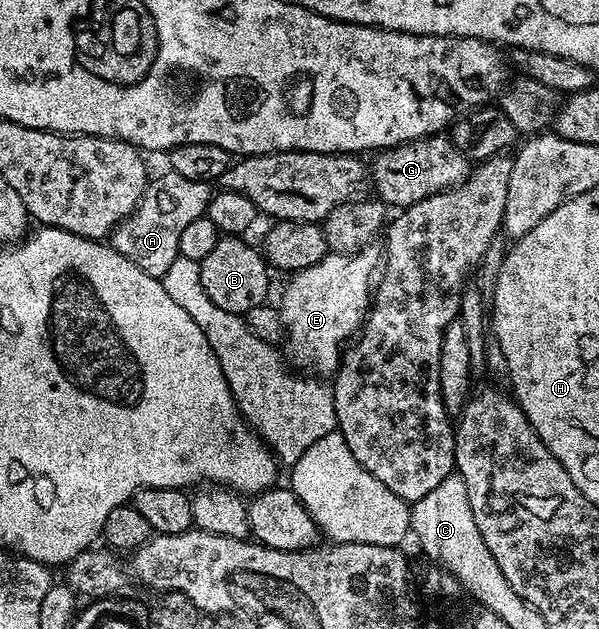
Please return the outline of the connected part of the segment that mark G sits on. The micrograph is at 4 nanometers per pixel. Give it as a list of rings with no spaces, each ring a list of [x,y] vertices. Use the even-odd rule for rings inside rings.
[[[437,134],[435,136],[424,136],[420,140],[412,140],[409,144],[399,144],[396,148],[386,148],[375,153],[374,159],[376,161],[373,164],[370,164],[370,180],[373,180],[376,183],[376,192],[375,195],[379,199],[383,200],[385,205],[393,206],[392,204],[397,204],[397,209],[403,210],[411,206],[411,204],[417,204],[419,200],[424,200],[427,196],[433,196],[439,192],[444,192],[447,188],[454,188],[457,184],[462,183],[462,181],[468,177],[470,171],[470,156],[469,153],[463,152],[456,143],[451,140],[447,135]]]

